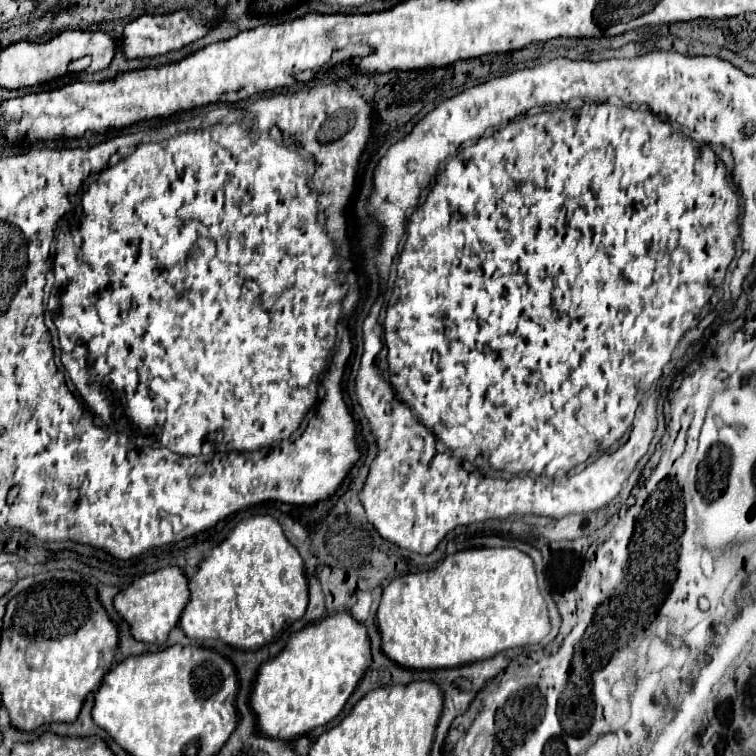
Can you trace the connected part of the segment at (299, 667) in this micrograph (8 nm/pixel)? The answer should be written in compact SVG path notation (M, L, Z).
M347 612L325 616L301 628L299 632L293 632L287 646L273 660L261 664L261 668L257 670L249 704L255 714L259 732L265 732L265 736L273 736L275 740L289 742L307 734L313 728L329 724L343 710L347 698L353 694L353 688L357 688L365 668L371 664L369 646L371 644L365 626Z

